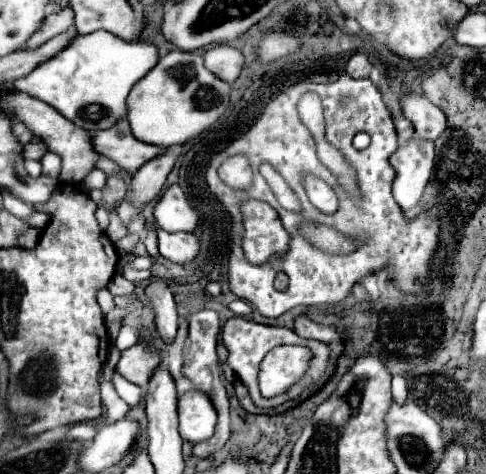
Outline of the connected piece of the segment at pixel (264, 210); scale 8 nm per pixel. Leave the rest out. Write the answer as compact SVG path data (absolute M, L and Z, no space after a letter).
M247 200L241 210L245 218L243 250L249 262L267 262L275 254L289 252L291 236L283 228L277 210L257 200Z

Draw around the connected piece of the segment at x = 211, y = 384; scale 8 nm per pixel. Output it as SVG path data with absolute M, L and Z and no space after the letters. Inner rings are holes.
M201 310L201 312L189 316L191 346L189 346L189 354L183 362L183 372L201 392L205 392L211 398L211 402L215 404L215 408L219 412L219 424L217 424L215 434L209 440L199 442L199 444L193 446L193 454L197 458L209 458L213 452L221 450L225 446L225 442L229 440L229 398L227 398L227 392L225 392L225 384L221 380L221 364L219 364L219 358L217 358L219 332L221 332L221 322L219 322L219 314L215 310Z

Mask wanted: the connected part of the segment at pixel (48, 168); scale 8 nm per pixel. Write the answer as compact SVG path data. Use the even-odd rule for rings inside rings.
M47 152L47 154L41 158L41 164L43 164L43 174L45 174L45 176L57 178L57 176L61 174L61 158L59 158L55 152Z

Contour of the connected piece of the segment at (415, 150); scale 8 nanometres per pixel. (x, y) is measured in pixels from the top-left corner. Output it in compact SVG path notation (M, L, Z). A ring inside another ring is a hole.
M413 138L405 148L399 148L391 156L391 166L395 168L393 196L403 212L409 212L421 198L435 160L435 146L429 140Z

